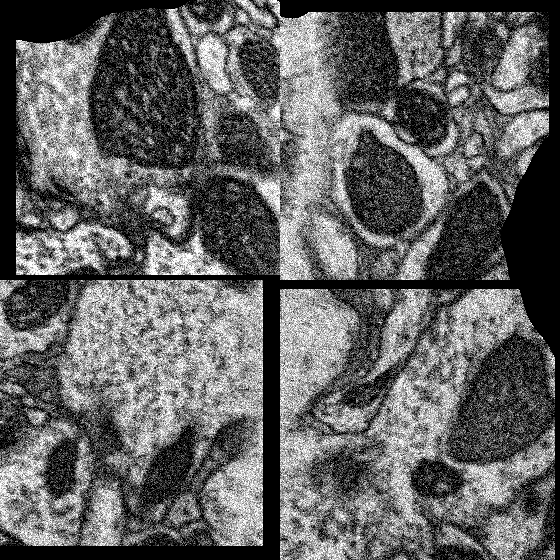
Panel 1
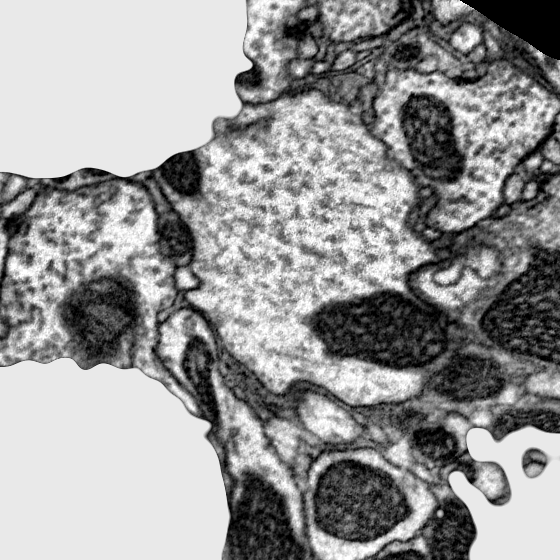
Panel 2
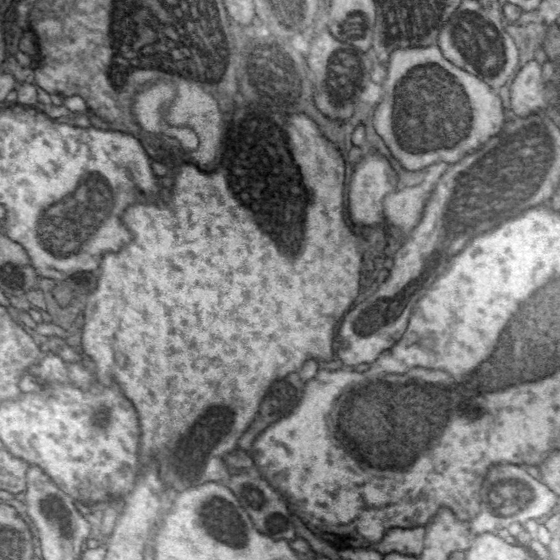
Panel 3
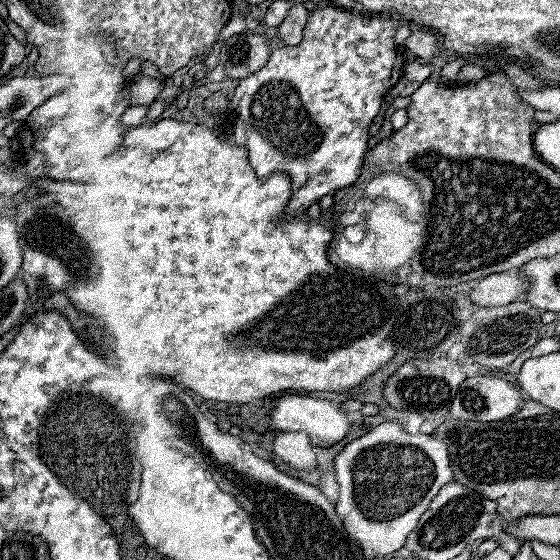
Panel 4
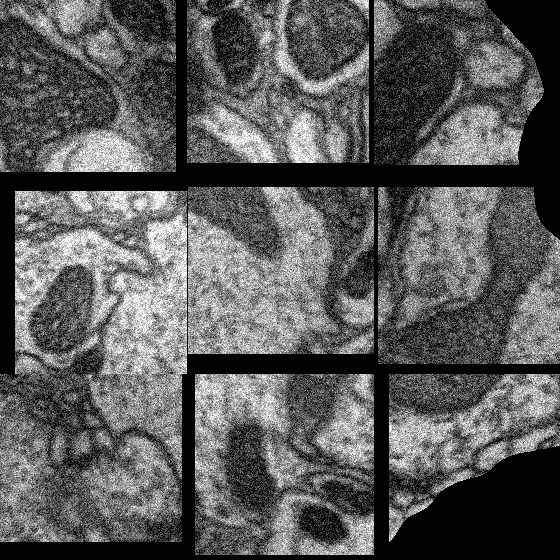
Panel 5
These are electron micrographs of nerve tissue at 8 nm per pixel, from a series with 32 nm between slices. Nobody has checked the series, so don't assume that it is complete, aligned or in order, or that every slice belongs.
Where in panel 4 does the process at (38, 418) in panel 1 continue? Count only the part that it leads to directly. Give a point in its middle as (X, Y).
(134, 116)

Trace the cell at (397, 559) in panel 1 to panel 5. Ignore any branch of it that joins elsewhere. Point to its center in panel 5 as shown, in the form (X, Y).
(527, 445)

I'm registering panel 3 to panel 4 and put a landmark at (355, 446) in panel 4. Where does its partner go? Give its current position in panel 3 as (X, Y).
(395, 151)

